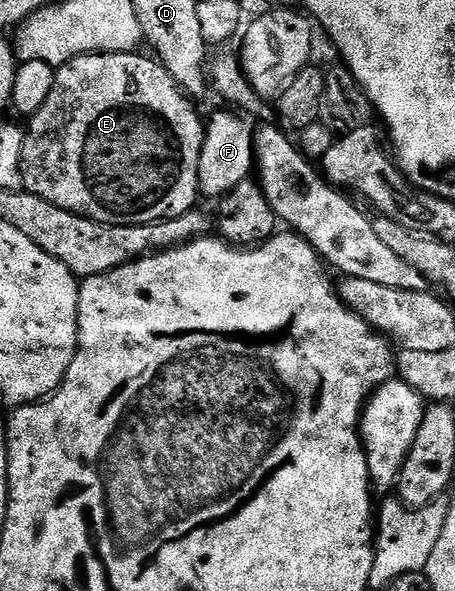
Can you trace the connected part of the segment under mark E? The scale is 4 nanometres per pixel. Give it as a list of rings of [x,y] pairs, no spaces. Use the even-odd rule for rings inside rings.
[[[141,52],[128,53],[85,53],[82,57],[74,57],[68,63],[57,66],[52,91],[48,91],[48,99],[29,118],[25,126],[22,153],[22,188],[32,195],[40,195],[40,199],[48,199],[48,203],[56,203],[56,207],[64,207],[64,211],[72,211],[81,217],[87,217],[109,225],[143,225],[153,221],[167,221],[173,217],[184,215],[199,204],[198,168],[202,144],[206,138],[204,117],[197,113],[195,102],[191,101],[177,83],[168,75],[168,71],[153,56],[141,57]]]

